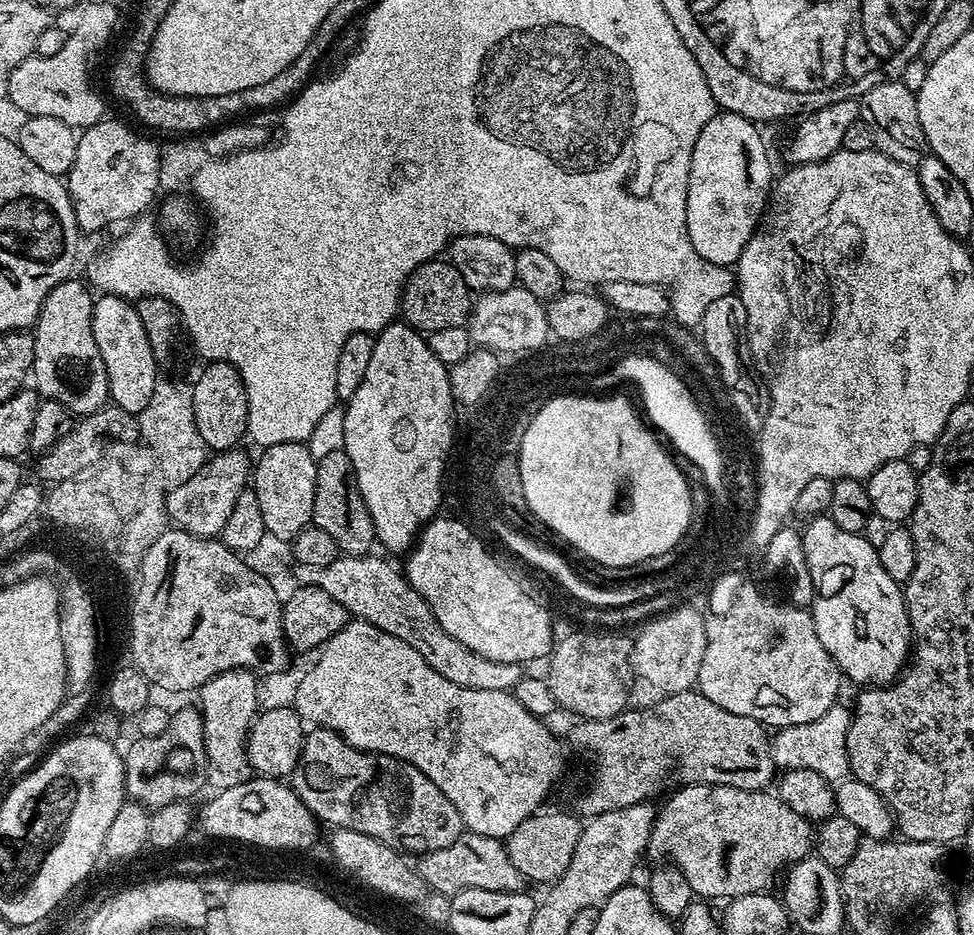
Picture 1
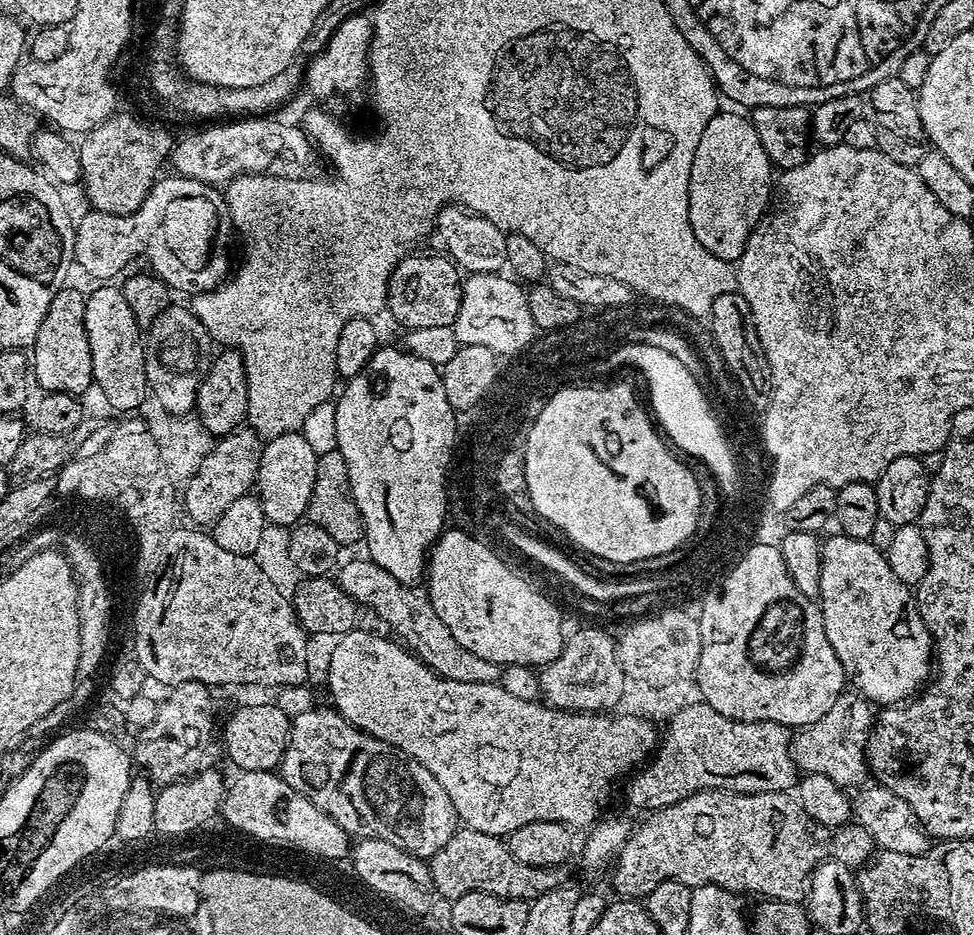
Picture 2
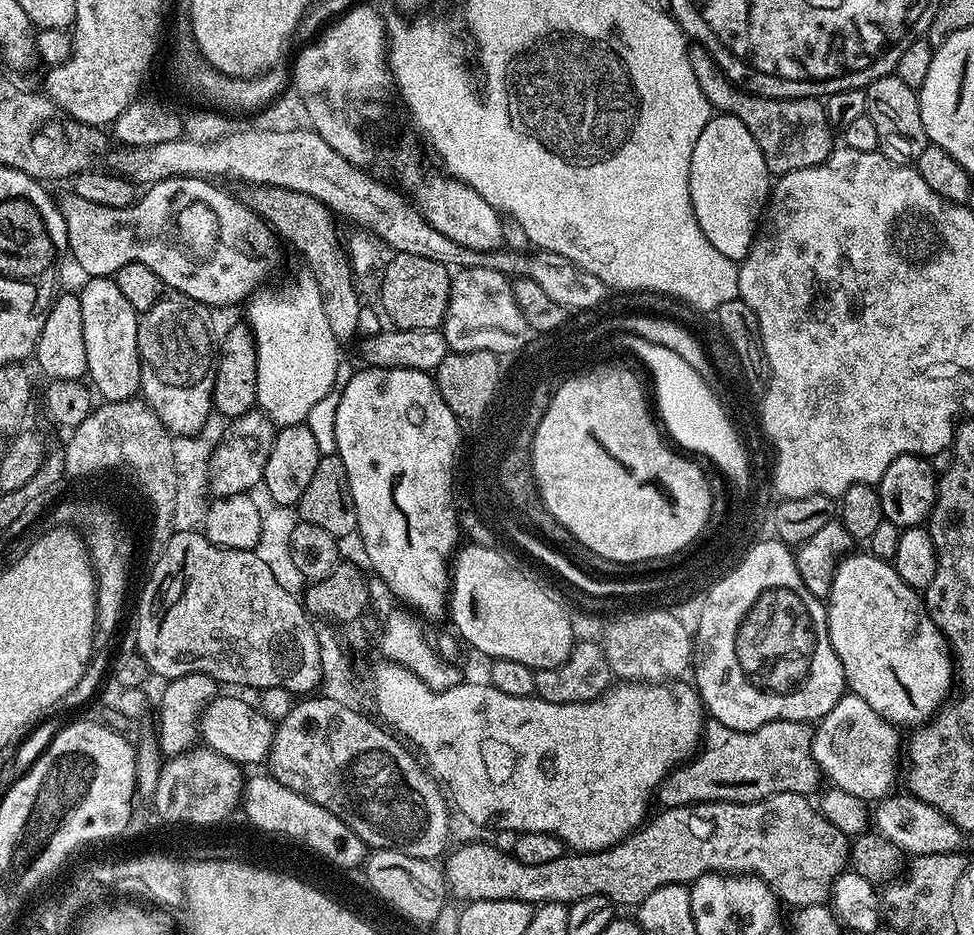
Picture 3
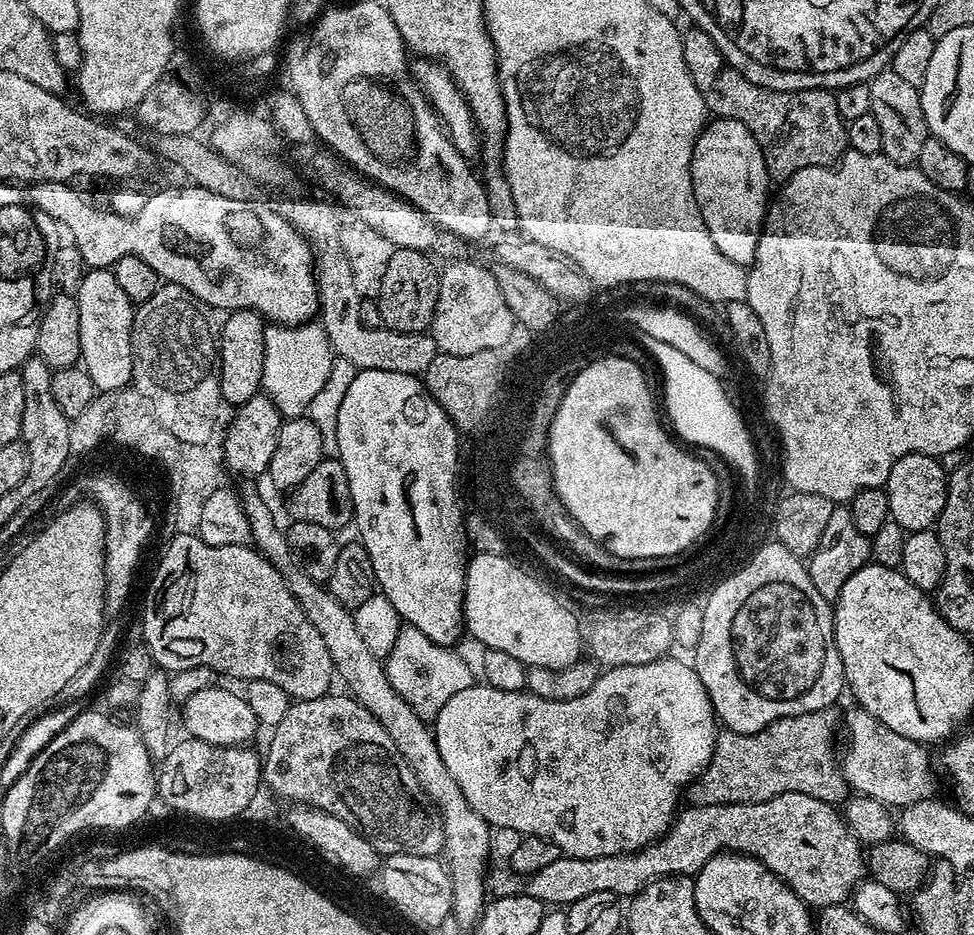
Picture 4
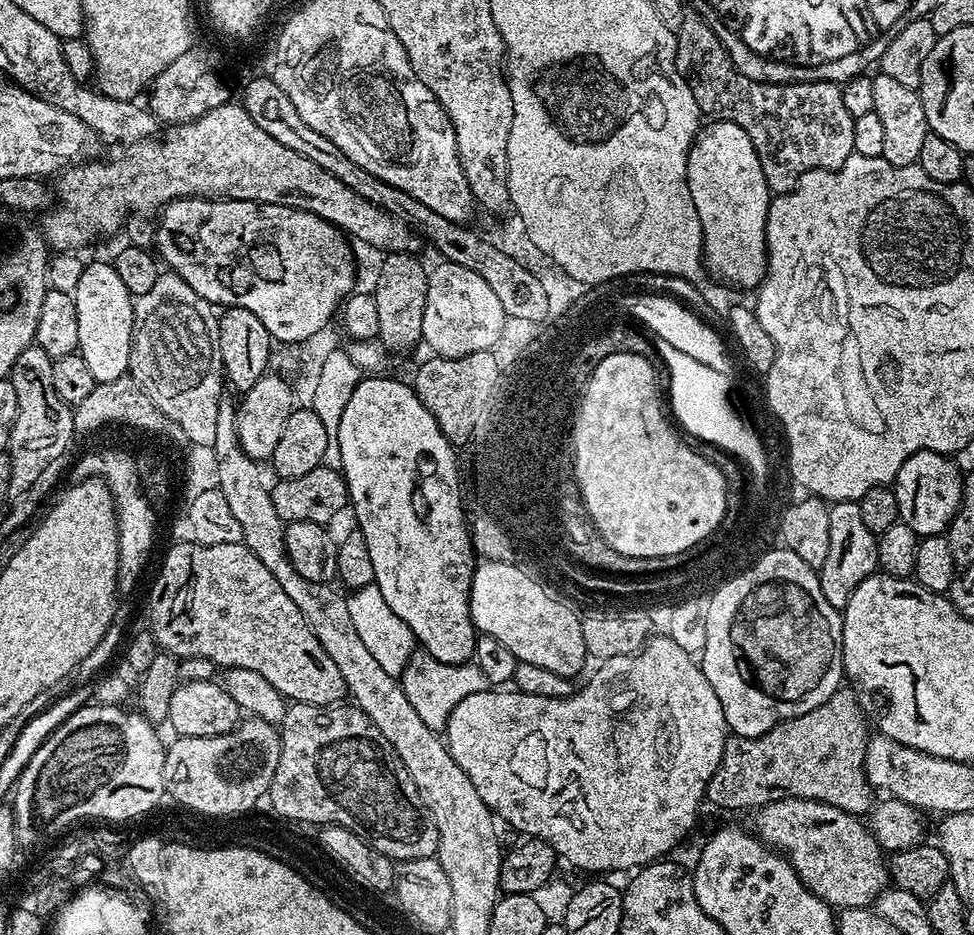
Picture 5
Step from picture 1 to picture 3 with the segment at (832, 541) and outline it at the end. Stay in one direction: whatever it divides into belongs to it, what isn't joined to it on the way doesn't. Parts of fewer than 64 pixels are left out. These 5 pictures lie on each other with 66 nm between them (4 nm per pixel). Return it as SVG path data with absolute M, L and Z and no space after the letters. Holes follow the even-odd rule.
M849 554L841 560L826 597L828 633L834 654L838 654L842 662L847 687L858 694L858 698L870 702L870 710L897 726L923 726L939 712L940 705L949 699L953 691L952 650L948 647L947 638L928 617L921 593L906 586L889 561L879 560L871 554L856 555Z

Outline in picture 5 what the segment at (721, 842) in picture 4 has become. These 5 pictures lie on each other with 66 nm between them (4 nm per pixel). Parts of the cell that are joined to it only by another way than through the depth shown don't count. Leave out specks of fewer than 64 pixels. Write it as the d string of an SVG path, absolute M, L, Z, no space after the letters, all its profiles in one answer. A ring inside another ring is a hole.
M786 798L764 804L755 809L753 816L756 817L753 818L751 827L755 835L768 847L775 848L777 852L787 856L800 881L818 898L832 905L833 909L867 908L875 905L876 899L889 887L886 853L860 816L851 816L848 812L838 810L838 806L802 798Z

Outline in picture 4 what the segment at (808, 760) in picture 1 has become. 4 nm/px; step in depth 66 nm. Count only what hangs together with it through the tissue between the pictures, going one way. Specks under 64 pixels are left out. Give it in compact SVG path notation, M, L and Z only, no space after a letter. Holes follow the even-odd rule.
M852 706L848 713L843 713L842 736L848 739L844 752L842 748L842 767L853 793L869 796L896 810L937 795L937 769L933 757L932 760L928 757L929 749L910 738L902 738L902 734L894 734L890 726L883 724L868 709Z

